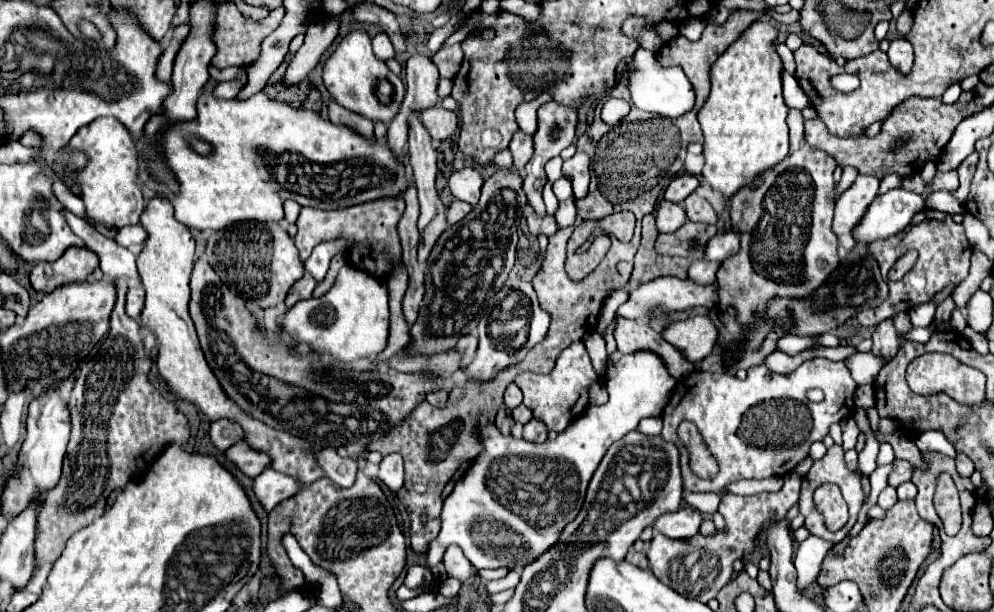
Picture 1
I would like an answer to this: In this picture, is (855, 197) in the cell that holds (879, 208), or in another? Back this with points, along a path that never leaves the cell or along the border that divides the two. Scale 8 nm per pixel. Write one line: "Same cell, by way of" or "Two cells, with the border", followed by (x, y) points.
Two cells, with the border (859, 246), (853, 236), (851, 236), (852, 229), (855, 227), (855, 224), (858, 224), (870, 203), (879, 194)

